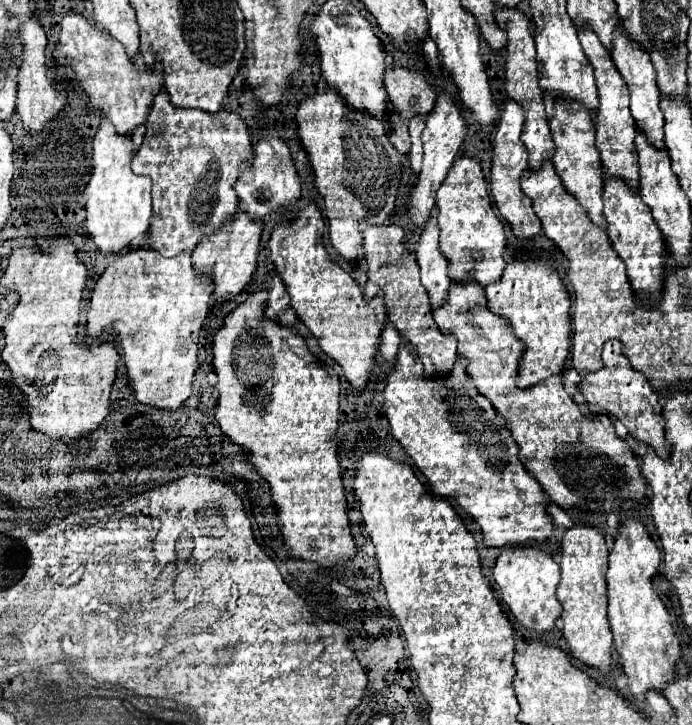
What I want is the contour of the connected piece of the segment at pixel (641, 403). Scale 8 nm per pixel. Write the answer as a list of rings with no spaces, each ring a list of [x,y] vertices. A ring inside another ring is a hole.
[[[608,340],[602,350],[602,362],[604,368],[598,372],[590,372],[582,378],[580,390],[590,406],[595,406],[595,414],[607,414],[618,418],[630,432],[632,438],[648,444],[654,448],[654,452],[660,458],[670,458],[672,444],[666,440],[664,430],[664,418],[662,418],[662,406],[658,402],[658,394],[652,390],[648,380],[642,372],[636,372],[626,356],[622,356],[622,344],[620,340]]]

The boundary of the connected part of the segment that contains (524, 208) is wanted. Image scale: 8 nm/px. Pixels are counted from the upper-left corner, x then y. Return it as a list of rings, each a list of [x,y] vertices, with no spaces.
[[[506,100],[502,106],[502,118],[500,118],[496,132],[494,132],[494,160],[492,160],[492,176],[490,176],[490,180],[492,180],[490,190],[494,196],[496,208],[510,222],[512,232],[520,242],[536,238],[542,230],[540,220],[536,218],[536,214],[532,210],[532,202],[520,190],[522,172],[528,168],[528,154],[526,154],[526,148],[520,140],[522,126],[524,126],[524,110],[520,108],[520,104]]]

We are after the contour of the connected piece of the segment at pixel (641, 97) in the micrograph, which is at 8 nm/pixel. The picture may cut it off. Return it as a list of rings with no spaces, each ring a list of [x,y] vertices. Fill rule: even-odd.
[[[620,26],[616,32],[614,32],[614,50],[612,50],[612,60],[618,68],[618,72],[622,74],[628,90],[630,90],[630,112],[632,112],[632,118],[636,122],[636,128],[646,136],[648,142],[654,144],[654,148],[658,150],[666,150],[666,144],[664,144],[664,116],[660,112],[660,92],[658,92],[658,86],[656,86],[656,72],[652,68],[652,62],[650,62],[650,56],[648,52],[636,48],[634,42],[630,42],[628,34],[624,32],[624,28]]]

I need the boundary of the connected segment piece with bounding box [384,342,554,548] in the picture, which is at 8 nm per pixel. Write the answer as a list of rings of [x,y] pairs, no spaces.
[[[400,344],[396,366],[384,388],[392,436],[428,478],[432,492],[442,498],[454,498],[478,522],[486,548],[550,540],[554,526],[546,510],[546,494],[520,464],[518,446],[504,420],[472,386],[466,374],[466,360],[458,358],[454,372],[442,378],[424,378],[422,364],[414,360],[408,344]]]

